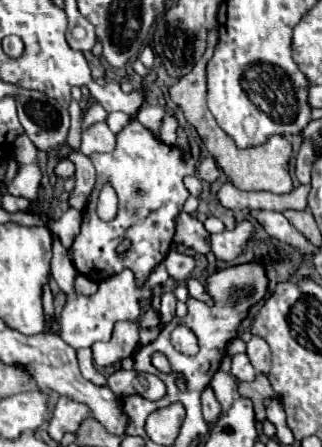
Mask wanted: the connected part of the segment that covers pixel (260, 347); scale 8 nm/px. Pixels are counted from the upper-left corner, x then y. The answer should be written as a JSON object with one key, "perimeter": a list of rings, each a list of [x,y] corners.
{"perimeter":[[[253,336],[249,342],[247,342],[247,356],[253,364],[253,368],[257,372],[263,372],[267,374],[269,372],[269,362],[271,362],[271,354],[269,354],[269,346],[267,342],[261,338],[261,336]]]}

